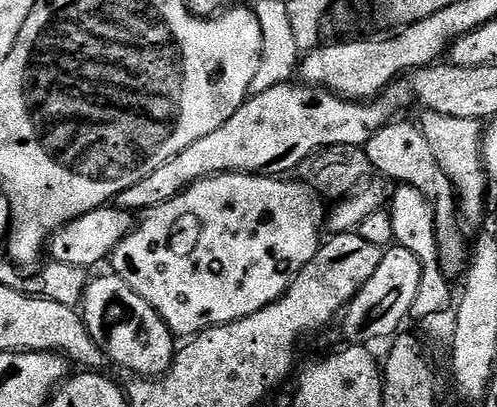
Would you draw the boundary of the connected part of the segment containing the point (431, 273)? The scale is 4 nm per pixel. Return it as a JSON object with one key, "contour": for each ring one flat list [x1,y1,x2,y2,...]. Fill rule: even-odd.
{"contour":[[399,184,394,187,395,195,390,195,389,209,393,220,393,236,395,242,400,246,409,248,417,260,421,260,423,275,421,276,421,288,417,292,417,300,413,300,413,308,410,317,414,318,435,318,452,309,453,294,451,298,452,281,443,275,439,267,437,256,437,224,435,213,431,202,417,188,406,184]]}

